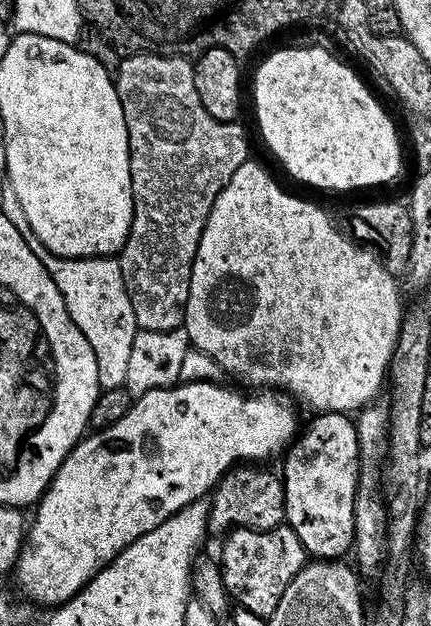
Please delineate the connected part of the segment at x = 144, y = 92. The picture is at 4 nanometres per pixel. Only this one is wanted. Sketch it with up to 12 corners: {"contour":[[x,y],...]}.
{"contour":[[182,55],[114,72],[133,221],[117,256],[138,330],[177,330],[242,122]]}

